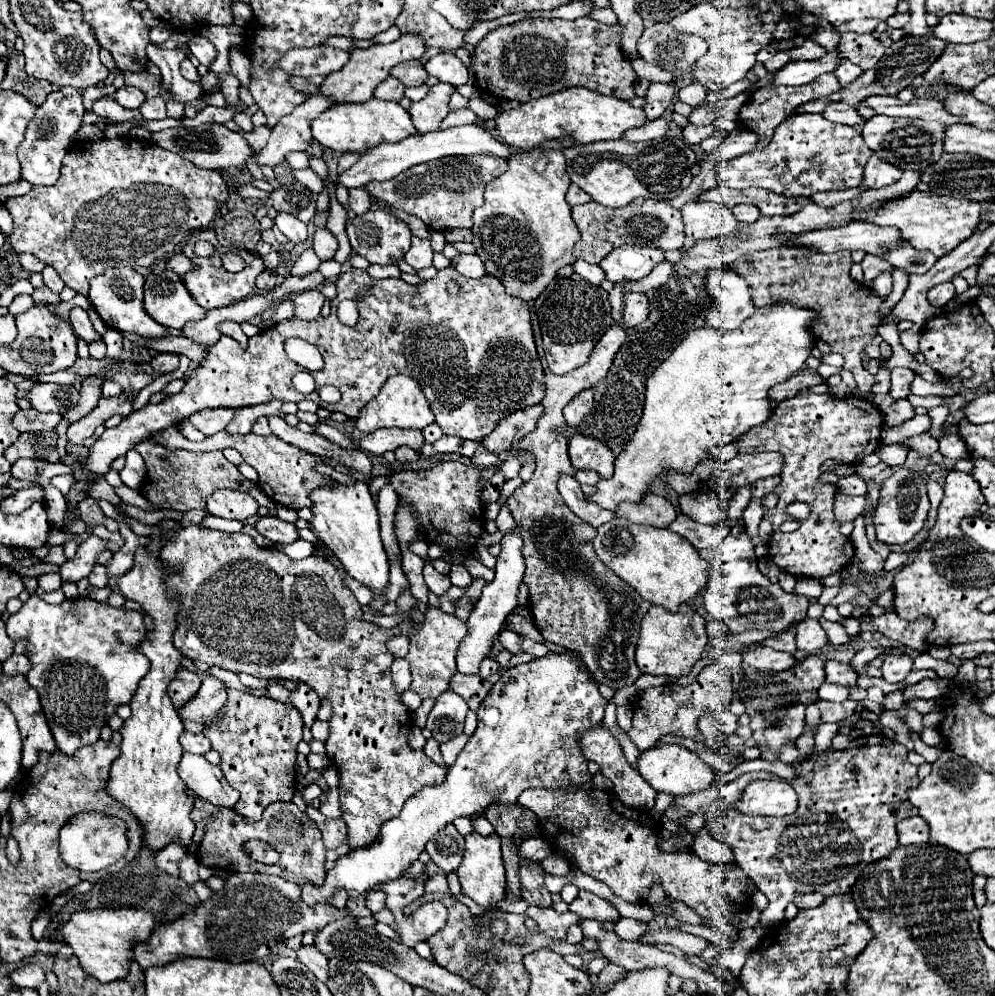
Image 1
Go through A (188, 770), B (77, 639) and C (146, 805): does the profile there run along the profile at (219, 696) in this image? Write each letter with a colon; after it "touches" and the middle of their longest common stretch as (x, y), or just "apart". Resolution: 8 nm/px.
A: apart
B: apart
C: touches (178, 715)

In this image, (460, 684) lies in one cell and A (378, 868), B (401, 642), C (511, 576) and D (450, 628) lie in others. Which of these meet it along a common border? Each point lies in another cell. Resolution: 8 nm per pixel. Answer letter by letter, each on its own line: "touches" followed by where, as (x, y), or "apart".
A: touches (484, 698)
B: apart
C: touches (468, 674)
D: touches (450, 680)

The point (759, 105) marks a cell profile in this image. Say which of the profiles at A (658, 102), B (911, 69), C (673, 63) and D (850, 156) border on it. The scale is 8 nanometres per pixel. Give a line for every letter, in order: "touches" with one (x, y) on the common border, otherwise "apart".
A: apart
B: touches (819, 99)
C: apart
D: touches (773, 133)

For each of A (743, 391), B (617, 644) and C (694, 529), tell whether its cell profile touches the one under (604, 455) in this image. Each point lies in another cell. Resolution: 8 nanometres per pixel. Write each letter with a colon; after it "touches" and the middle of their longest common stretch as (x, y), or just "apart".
A: touches (612, 470)
B: touches (569, 456)
C: apart

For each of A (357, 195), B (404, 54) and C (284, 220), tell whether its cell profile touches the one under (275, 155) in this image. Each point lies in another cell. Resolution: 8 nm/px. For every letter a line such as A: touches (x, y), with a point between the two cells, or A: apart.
A: apart
B: touches (327, 96)
C: apart

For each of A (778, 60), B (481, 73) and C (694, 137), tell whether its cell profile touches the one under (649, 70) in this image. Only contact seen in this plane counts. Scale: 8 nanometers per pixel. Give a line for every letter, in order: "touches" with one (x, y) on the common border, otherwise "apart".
A: apart
B: touches (633, 69)
C: apart

